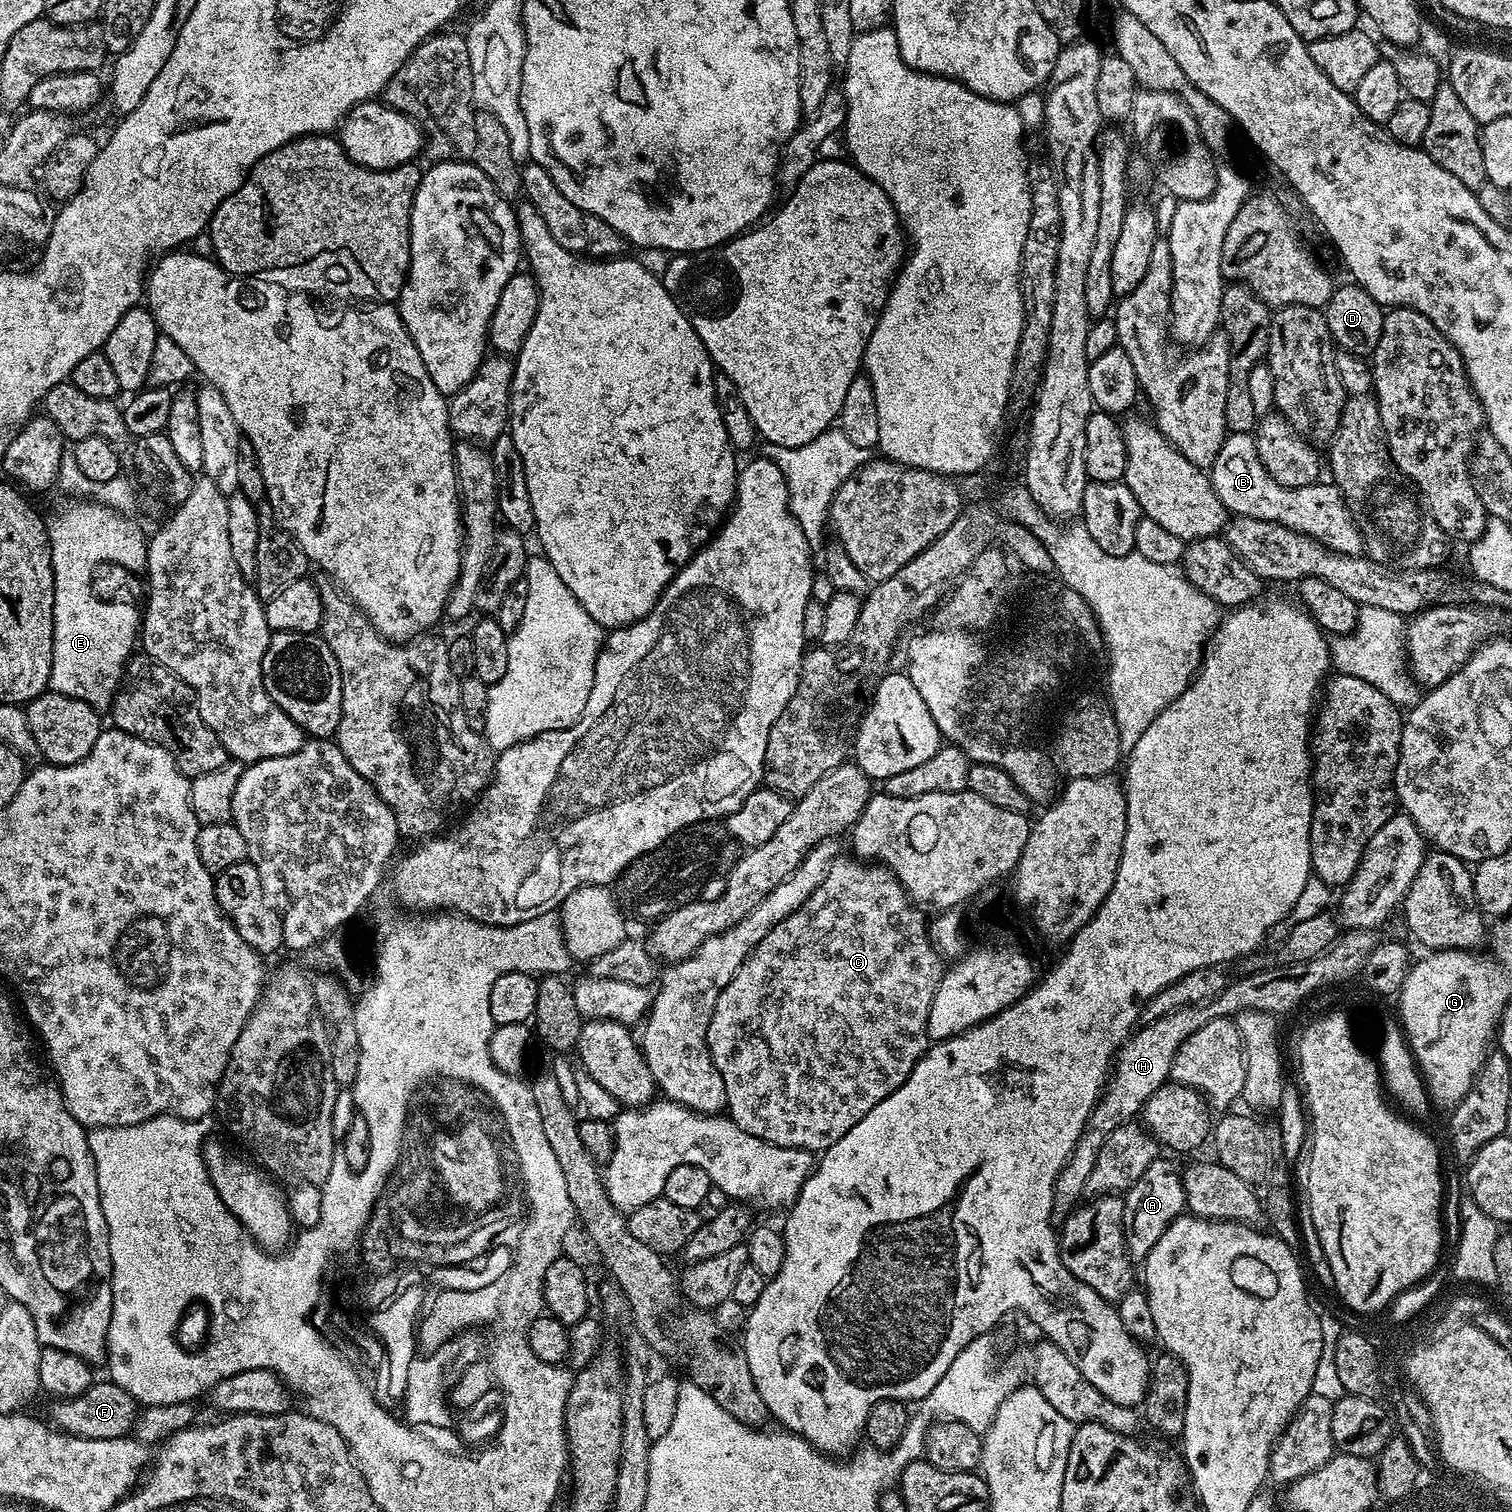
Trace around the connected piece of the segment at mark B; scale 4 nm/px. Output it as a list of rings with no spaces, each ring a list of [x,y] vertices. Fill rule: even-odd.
[[[1234,432],[1224,437],[1222,450],[1214,458],[1210,469],[1212,489],[1229,513],[1250,518],[1278,522],[1295,532],[1317,540],[1332,552],[1357,555],[1364,547],[1364,539],[1354,522],[1352,512],[1339,488],[1331,482],[1317,482],[1301,488],[1278,486],[1268,476],[1266,466],[1258,458],[1255,439],[1246,432]]]

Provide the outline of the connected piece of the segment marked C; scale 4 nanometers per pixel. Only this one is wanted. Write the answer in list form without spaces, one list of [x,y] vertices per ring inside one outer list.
[[[837,858],[814,894],[810,894],[810,898],[806,898],[798,910],[794,910],[768,931],[762,942],[752,947],[752,953],[744,959],[734,978],[730,978],[728,985],[718,994],[708,1027],[708,1049],[726,1086],[726,1112],[730,1119],[742,1130],[746,1130],[746,1134],[754,1134],[754,1138],[762,1138],[783,1148],[801,1148],[813,1154],[823,1153],[824,1149],[834,1146],[834,1142],[858,1126],[858,1122],[862,1122],[862,1118],[866,1118],[866,1114],[870,1114],[878,1102],[894,1094],[894,1090],[901,1088],[906,1078],[910,1078],[914,1066],[930,1047],[927,1033],[930,1002],[934,1002],[940,977],[946,971],[944,966],[940,966],[940,953],[929,939],[930,932],[926,920],[924,924],[923,914],[919,912],[921,909],[910,902],[899,878],[879,862],[851,859]]]

